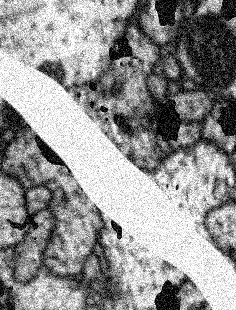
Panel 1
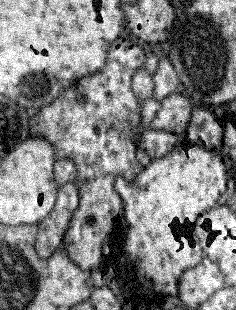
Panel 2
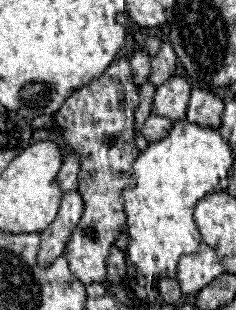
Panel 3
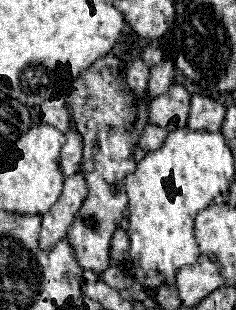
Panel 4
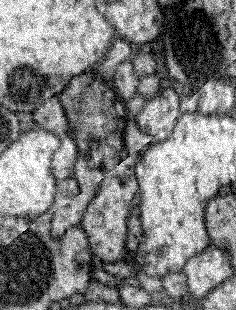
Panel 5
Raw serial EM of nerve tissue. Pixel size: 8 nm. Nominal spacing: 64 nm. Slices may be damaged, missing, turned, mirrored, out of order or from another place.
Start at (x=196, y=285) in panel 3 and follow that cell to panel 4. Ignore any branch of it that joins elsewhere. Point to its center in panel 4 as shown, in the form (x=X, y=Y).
(x=193, y=283)

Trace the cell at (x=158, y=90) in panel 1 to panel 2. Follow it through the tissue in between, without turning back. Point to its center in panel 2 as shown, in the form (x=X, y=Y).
(x=142, y=82)

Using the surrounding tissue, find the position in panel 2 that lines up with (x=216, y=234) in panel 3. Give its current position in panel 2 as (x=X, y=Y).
(x=216, y=247)

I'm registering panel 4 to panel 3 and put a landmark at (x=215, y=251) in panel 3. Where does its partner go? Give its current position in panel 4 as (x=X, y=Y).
(x=215, y=264)

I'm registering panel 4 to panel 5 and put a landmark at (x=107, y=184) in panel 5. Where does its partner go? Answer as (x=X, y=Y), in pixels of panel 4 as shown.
(x=97, y=193)

